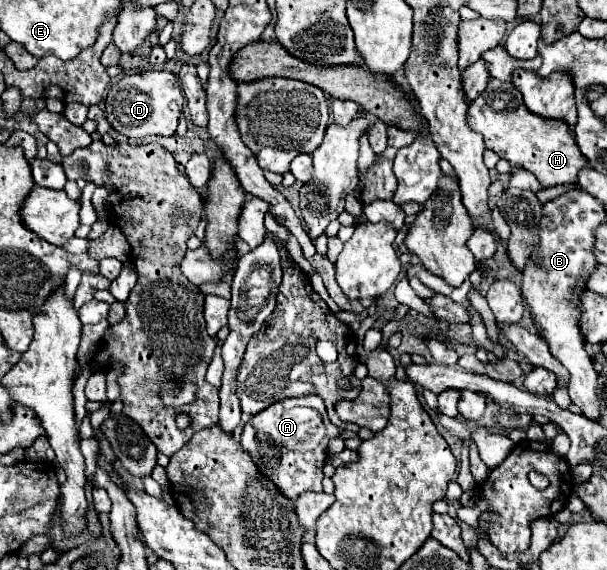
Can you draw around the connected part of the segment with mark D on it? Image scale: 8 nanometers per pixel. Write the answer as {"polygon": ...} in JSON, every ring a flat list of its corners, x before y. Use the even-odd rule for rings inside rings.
{"polygon":[[145,71,135,75,123,75,109,85,105,99,105,117,115,131,127,137,147,135,175,135,179,115,183,111,185,97,179,89,177,77,169,71]]}

